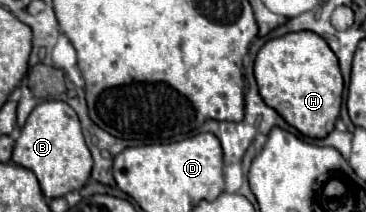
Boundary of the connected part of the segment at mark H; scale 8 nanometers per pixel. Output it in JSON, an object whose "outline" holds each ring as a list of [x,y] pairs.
{"outline":[[[293,32],[269,40],[255,58],[259,94],[283,120],[309,138],[325,138],[339,118],[343,78],[337,56],[325,40],[313,32]]]}

